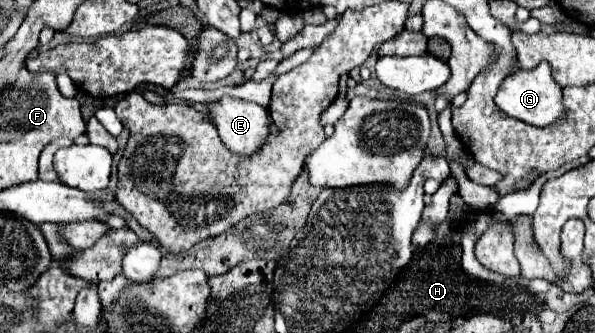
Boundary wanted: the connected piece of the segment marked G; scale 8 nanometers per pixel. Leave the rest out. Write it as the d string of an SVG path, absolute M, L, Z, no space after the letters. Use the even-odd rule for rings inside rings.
M541 61L535 69L529 69L529 71L519 69L517 73L507 75L495 95L495 105L509 117L515 117L515 119L519 119L527 125L535 125L535 127L545 127L563 117L561 87L557 87L557 83L553 81L551 69L545 61Z

